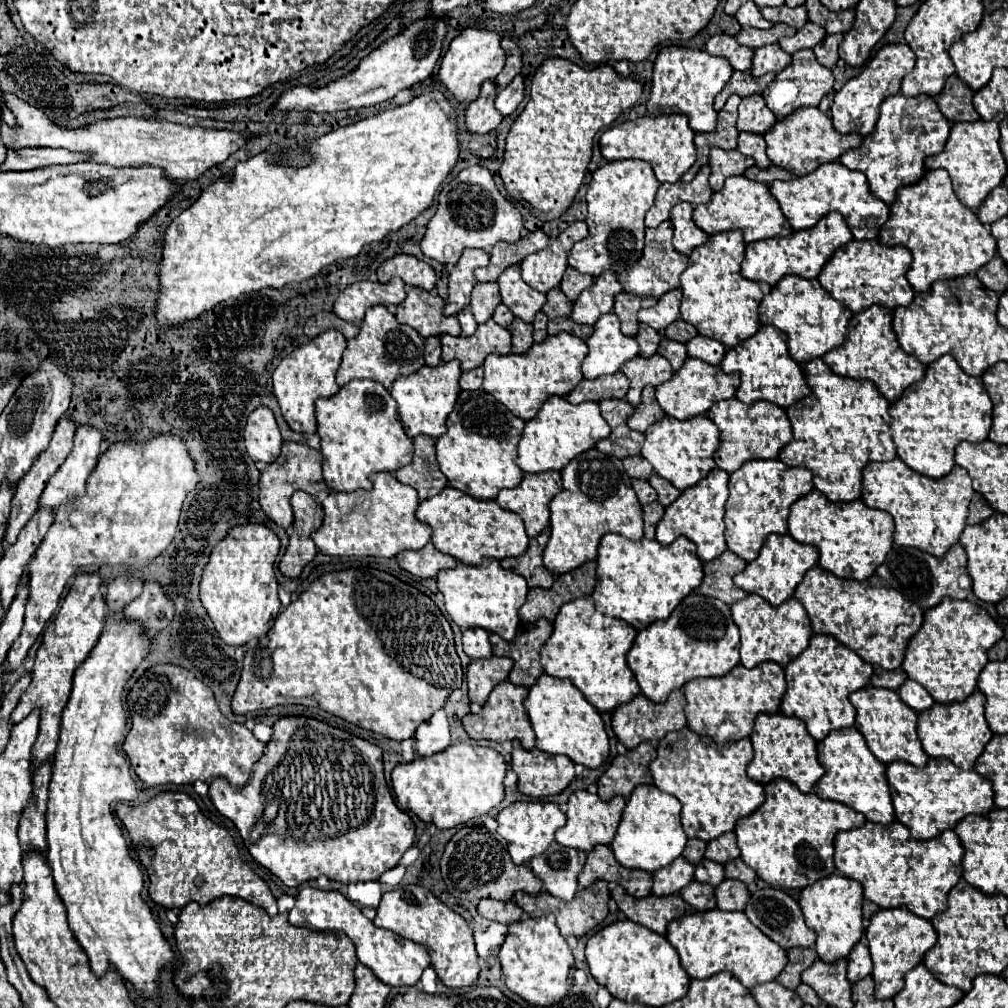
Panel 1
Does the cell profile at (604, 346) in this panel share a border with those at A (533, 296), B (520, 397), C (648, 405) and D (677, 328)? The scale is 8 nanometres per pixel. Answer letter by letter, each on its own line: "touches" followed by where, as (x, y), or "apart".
A: apart
B: touches (583, 358)
C: apart
D: apart

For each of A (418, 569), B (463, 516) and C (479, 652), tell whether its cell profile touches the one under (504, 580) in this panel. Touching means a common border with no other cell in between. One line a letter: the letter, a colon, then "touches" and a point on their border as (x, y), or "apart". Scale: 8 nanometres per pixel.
A: touches (446, 569)
B: touches (479, 562)
C: touches (479, 627)

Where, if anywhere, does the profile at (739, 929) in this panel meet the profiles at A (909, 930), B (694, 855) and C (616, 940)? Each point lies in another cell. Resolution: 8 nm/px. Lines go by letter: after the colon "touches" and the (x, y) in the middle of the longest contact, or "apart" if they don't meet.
A: apart
B: apart
C: touches (678, 956)

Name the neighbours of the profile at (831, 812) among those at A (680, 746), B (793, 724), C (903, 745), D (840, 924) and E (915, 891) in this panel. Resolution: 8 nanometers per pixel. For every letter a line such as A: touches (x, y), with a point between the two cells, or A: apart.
A: touches (753, 810)
B: touches (790, 782)
C: apart
D: touches (818, 880)
E: touches (834, 839)

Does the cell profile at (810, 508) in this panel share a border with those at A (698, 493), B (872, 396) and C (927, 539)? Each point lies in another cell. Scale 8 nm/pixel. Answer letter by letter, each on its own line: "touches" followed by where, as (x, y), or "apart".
A: apart
B: touches (831, 500)
C: touches (882, 510)

